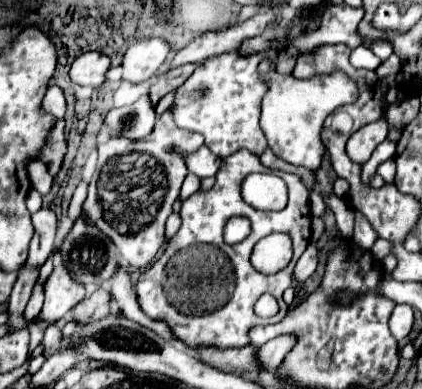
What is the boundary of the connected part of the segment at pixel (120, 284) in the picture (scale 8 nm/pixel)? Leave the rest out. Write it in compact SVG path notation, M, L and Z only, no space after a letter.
M120 267L120 269L116 271L116 275L110 279L110 291L112 291L112 297L114 297L116 305L124 311L124 315L126 315L128 319L132 319L132 321L136 321L136 323L140 323L140 325L144 325L144 327L160 333L160 335L166 337L166 339L174 339L172 333L170 333L170 329L168 329L164 323L150 321L150 319L146 319L146 315L140 311L136 291L134 291L134 287L132 287L132 283L130 283L128 273L126 273L122 267Z

